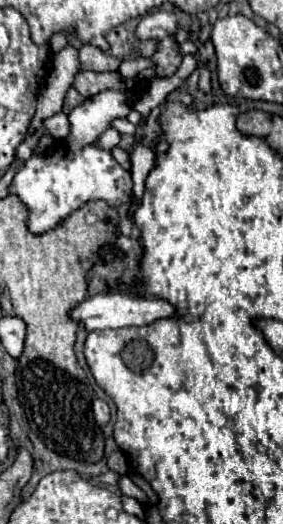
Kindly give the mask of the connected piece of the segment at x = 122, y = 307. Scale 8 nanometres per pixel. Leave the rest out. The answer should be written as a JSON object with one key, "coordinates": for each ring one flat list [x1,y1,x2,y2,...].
{"coordinates":[[111,293,111,295,95,295,79,303,71,317,77,319,87,331,95,329,121,329,121,327,143,327,151,325,159,319,171,319,175,315,175,307,163,299,147,299,147,297,133,297,127,293]]}

